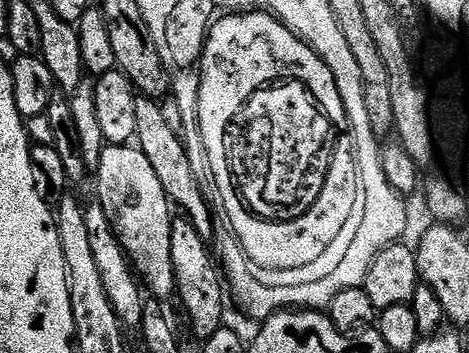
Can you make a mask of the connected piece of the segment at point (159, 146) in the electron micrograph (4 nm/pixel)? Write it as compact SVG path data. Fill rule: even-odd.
M154 99L141 100L138 105L137 142L142 153L146 153L146 161L150 161L158 181L162 181L162 189L166 189L169 200L177 208L180 207L187 219L192 222L194 229L206 241L212 239L212 214L206 205L206 197L202 197L202 189L194 175L194 168L190 165L190 157L184 148L184 140L179 132L174 131L169 119L166 117L160 103Z

